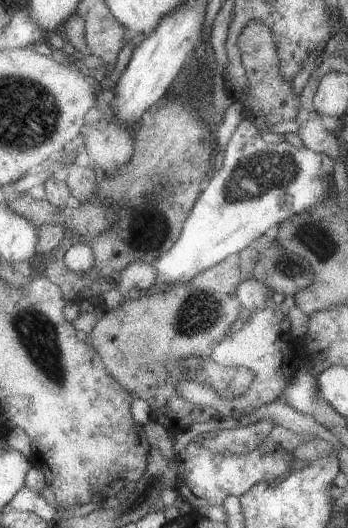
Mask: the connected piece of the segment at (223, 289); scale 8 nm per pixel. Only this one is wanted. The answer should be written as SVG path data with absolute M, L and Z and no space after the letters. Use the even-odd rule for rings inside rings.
M225 261L215 263L213 267L207 267L187 279L185 283L175 283L167 294L163 292L150 292L137 299L125 297L118 307L105 308L103 311L95 309L97 321L94 323L90 336L91 347L97 351L99 359L103 361L107 375L111 375L117 383L121 383L133 398L139 397L147 401L150 409L150 417L160 423L172 435L185 431L191 423L205 423L218 416L218 410L201 407L197 404L181 399L175 391L179 381L187 381L189 378L195 383L209 387L224 402L243 397L245 391L251 387L253 373L251 369L243 366L221 366L210 358L212 348L221 341L230 331L231 324L239 317L241 303L237 299L237 286L243 281L240 277L239 265L231 267ZM187 355L199 355L203 357L201 369L195 369L190 373L182 370L177 361L185 359Z

